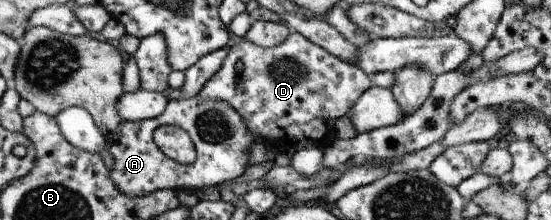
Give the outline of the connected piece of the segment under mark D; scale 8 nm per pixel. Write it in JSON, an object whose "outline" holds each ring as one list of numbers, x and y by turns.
{"outline":[[290,32,283,42,270,48,245,39,228,47,218,70,195,97,226,103,240,115,255,141,272,144,269,149,275,154,295,153,303,148,323,151,337,139,334,123,369,87,363,70,317,47,303,34]]}

